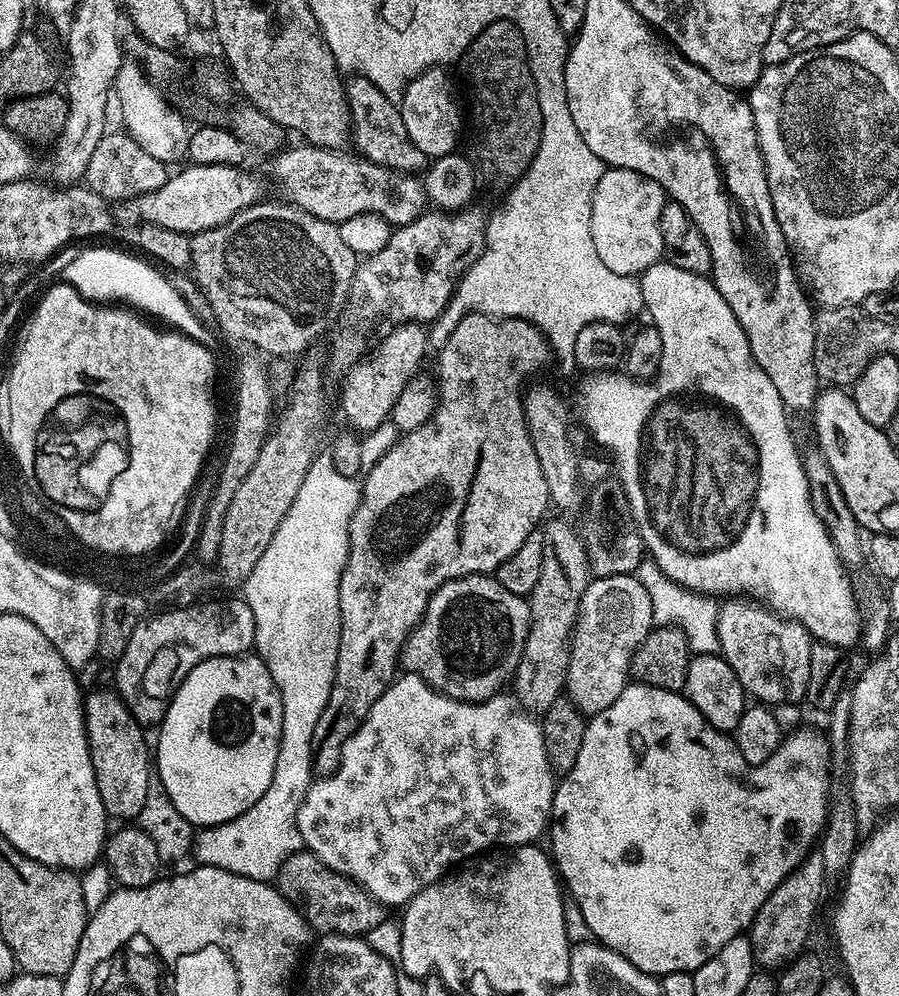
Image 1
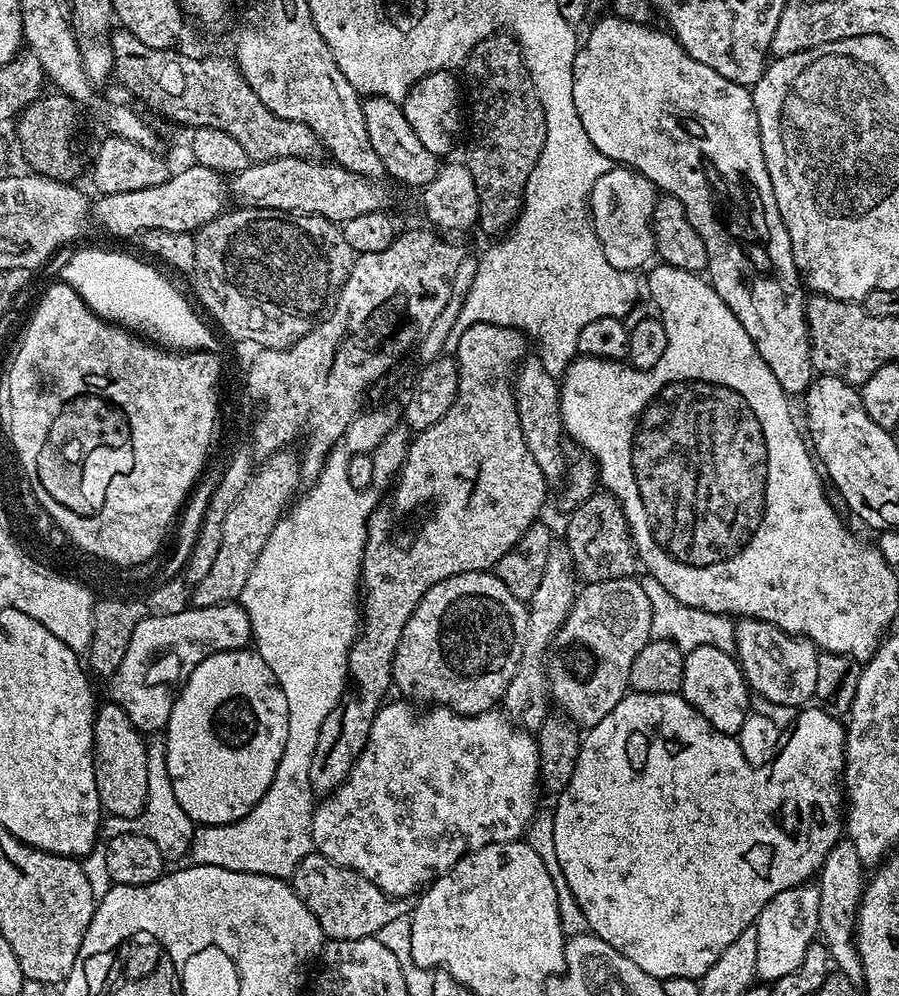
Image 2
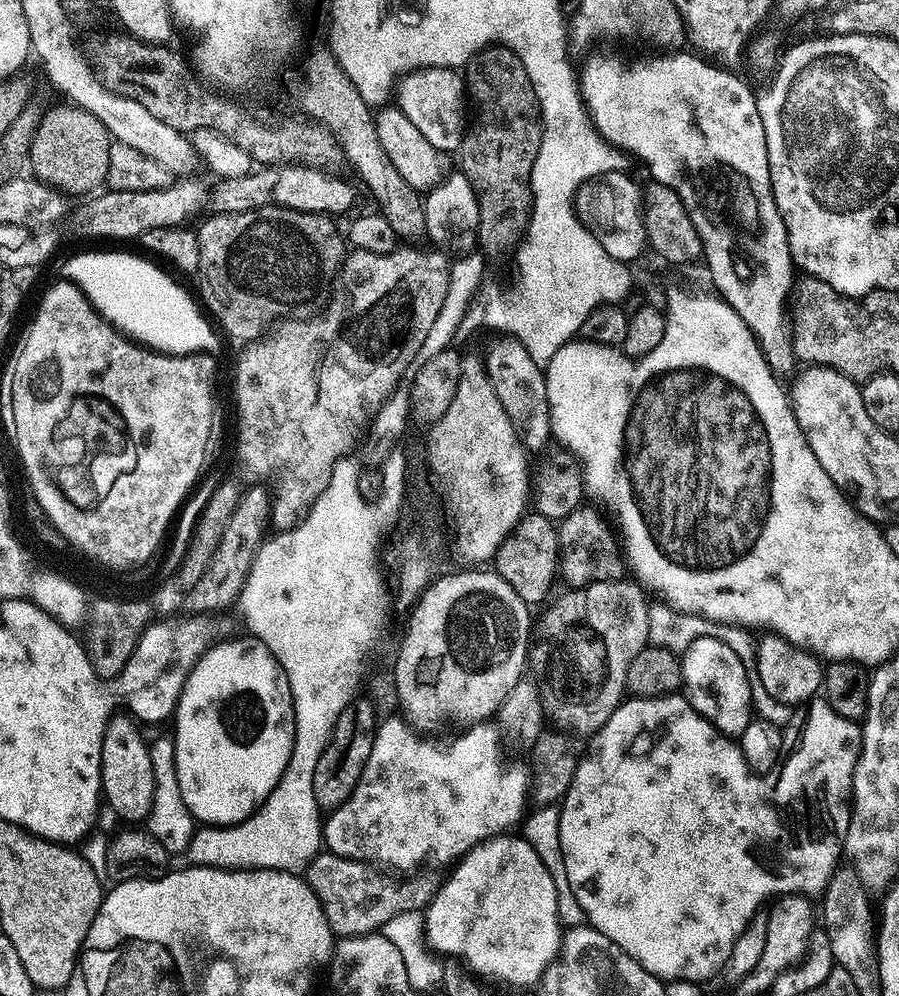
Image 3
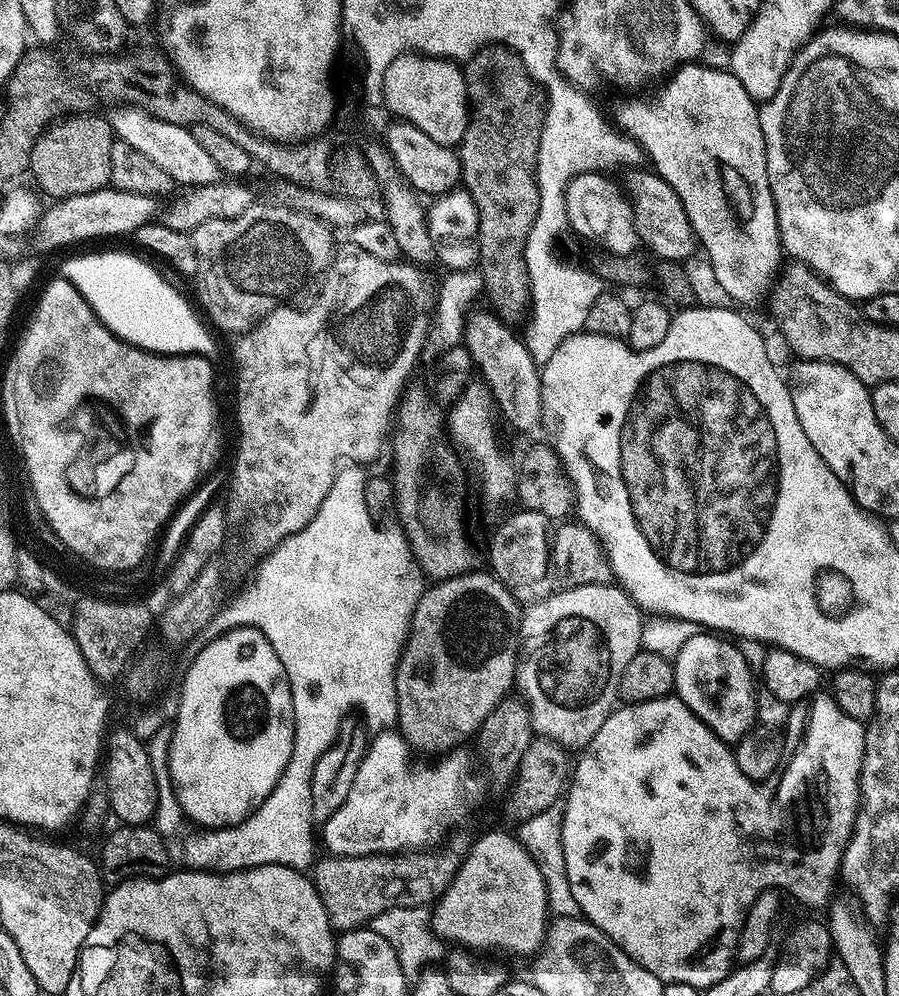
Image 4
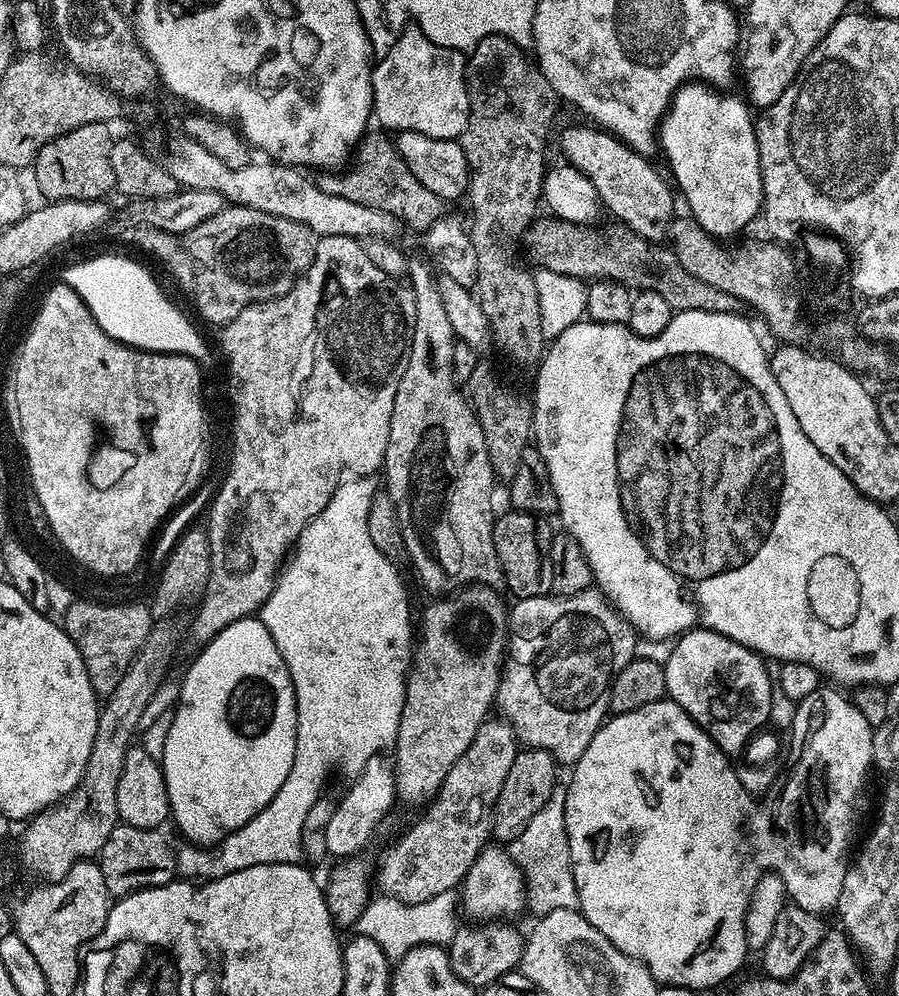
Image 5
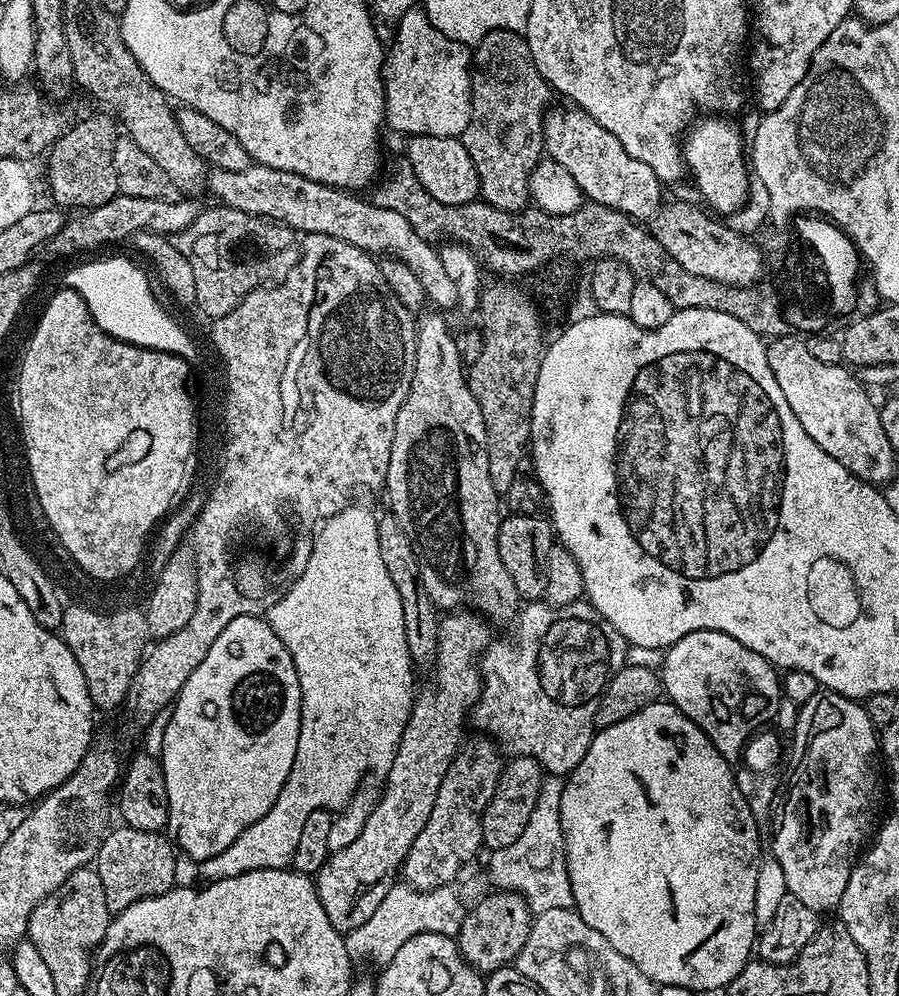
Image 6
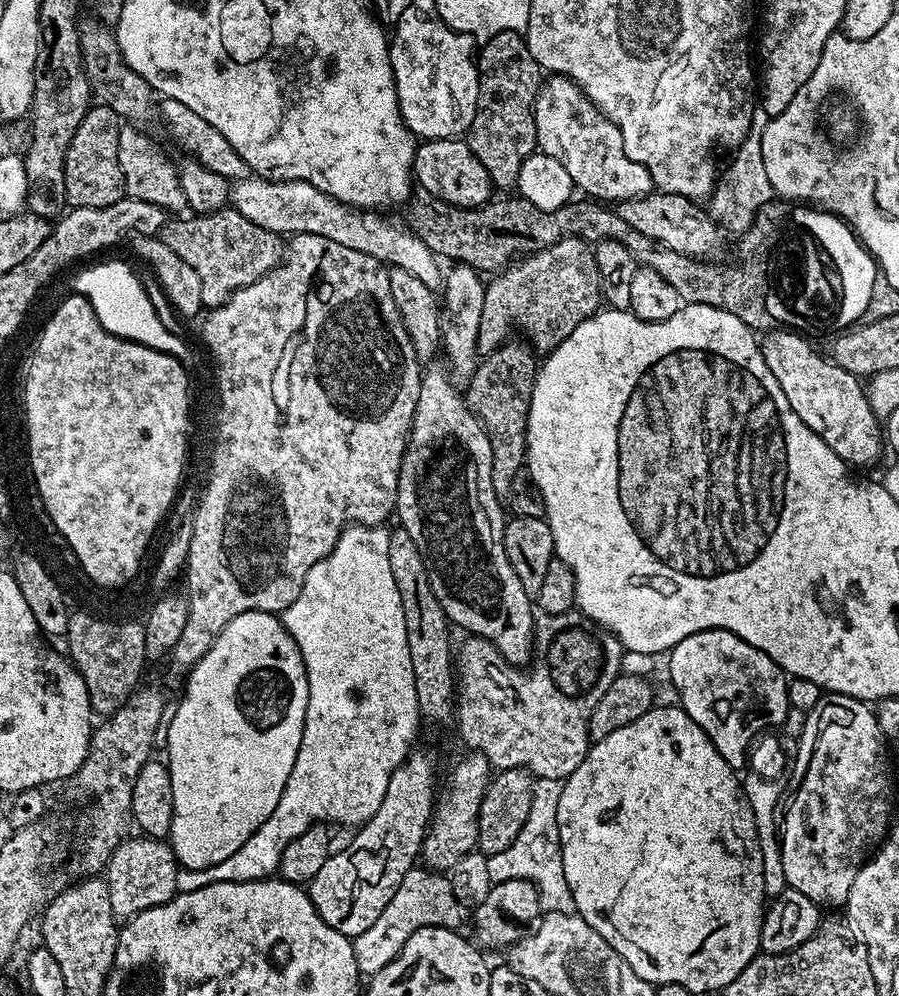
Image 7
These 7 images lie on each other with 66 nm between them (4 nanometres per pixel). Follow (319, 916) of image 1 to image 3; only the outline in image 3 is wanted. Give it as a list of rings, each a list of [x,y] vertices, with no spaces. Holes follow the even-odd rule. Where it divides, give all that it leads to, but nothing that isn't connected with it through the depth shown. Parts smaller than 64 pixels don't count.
[[[327,850],[321,851],[308,865],[307,882],[314,890],[328,924],[337,937],[367,936],[381,929],[388,919],[402,911],[427,909],[436,894],[438,880],[432,876],[412,876],[409,880],[395,880],[384,872],[387,871],[371,863],[334,856]]]

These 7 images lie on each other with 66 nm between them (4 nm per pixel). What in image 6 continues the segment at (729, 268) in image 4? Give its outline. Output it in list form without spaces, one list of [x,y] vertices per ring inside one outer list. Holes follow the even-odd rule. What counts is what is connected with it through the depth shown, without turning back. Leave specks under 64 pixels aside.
[[[716,114],[709,115],[707,118],[697,119],[687,129],[686,135],[682,140],[682,155],[687,175],[690,177],[690,180],[692,176],[697,190],[700,191],[701,198],[709,205],[704,204],[713,213],[724,212],[724,214],[731,214],[739,211],[740,208],[744,207],[745,201],[748,199],[750,189],[750,164],[746,159],[746,140],[745,137],[744,140],[740,137],[740,134],[742,135],[741,129],[739,127],[736,129],[728,120],[731,119],[721,118]]]

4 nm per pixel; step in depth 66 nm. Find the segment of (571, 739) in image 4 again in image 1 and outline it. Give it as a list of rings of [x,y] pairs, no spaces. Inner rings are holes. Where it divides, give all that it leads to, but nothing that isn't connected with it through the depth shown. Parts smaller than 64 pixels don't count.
[[[635,575],[597,576],[582,594],[580,617],[572,632],[566,694],[585,717],[597,716],[630,683],[630,658],[648,637],[652,622],[650,597]]]

